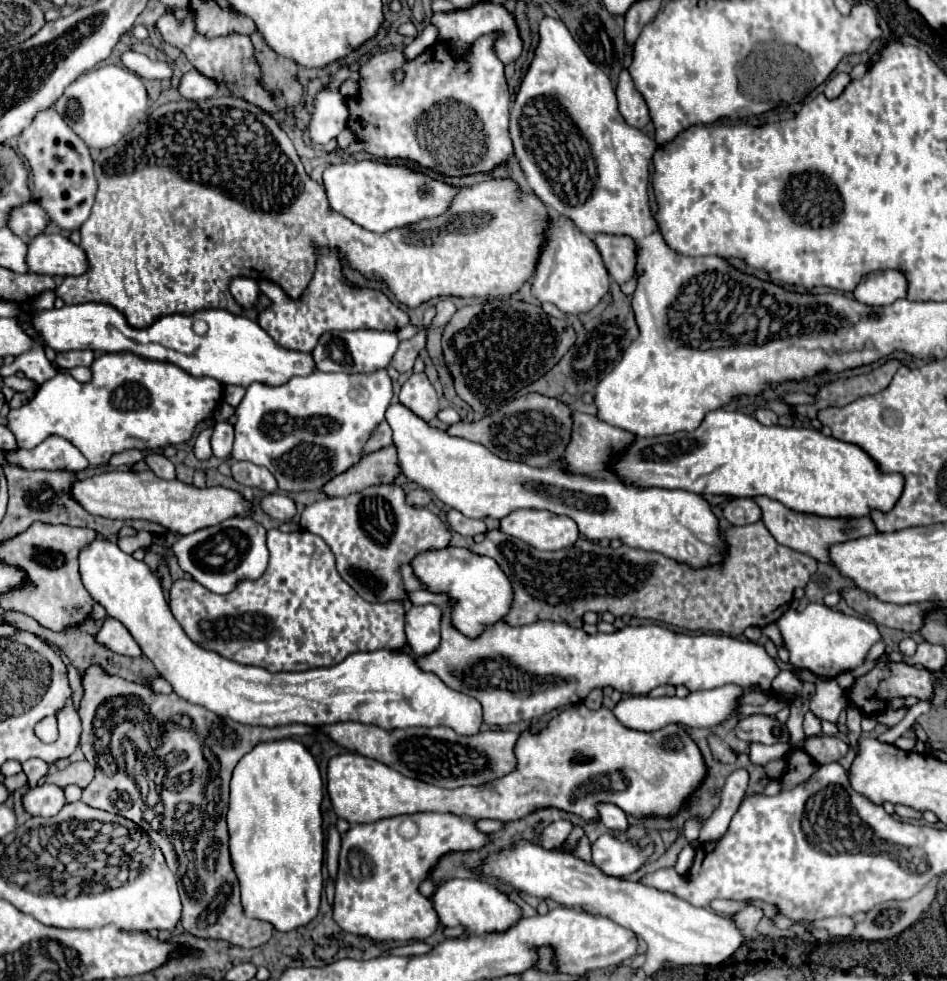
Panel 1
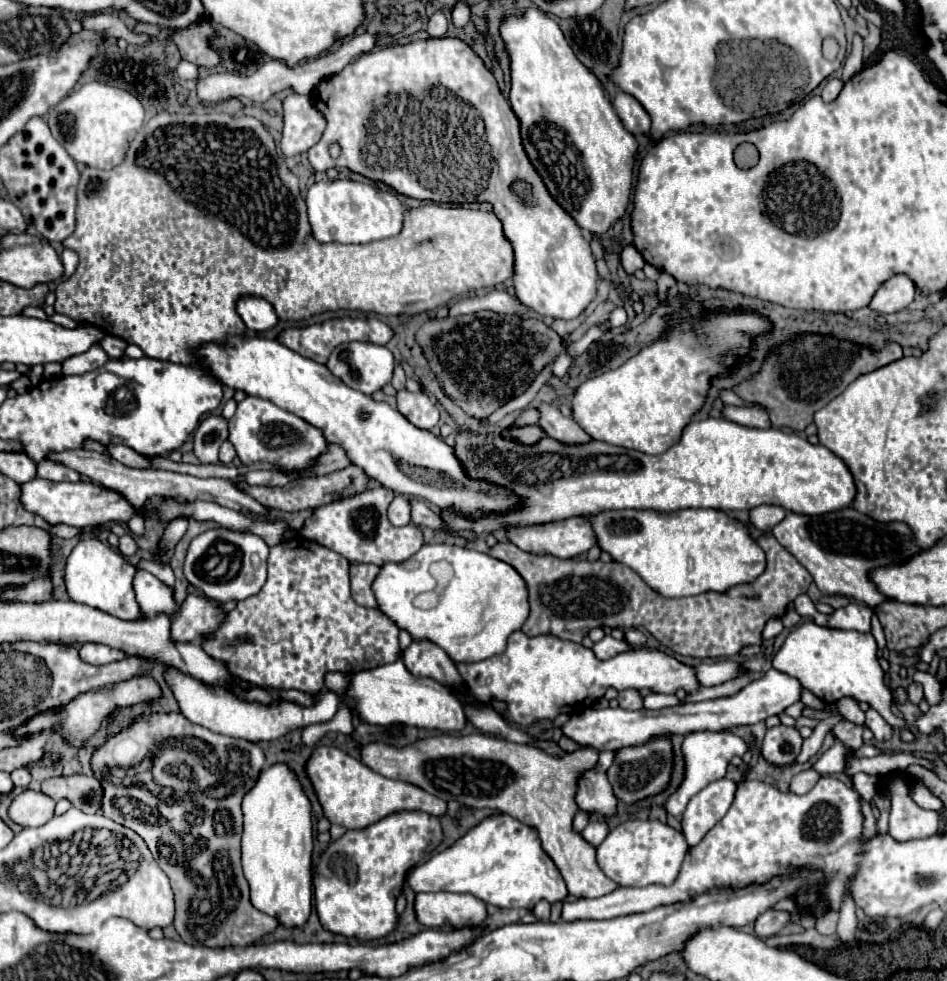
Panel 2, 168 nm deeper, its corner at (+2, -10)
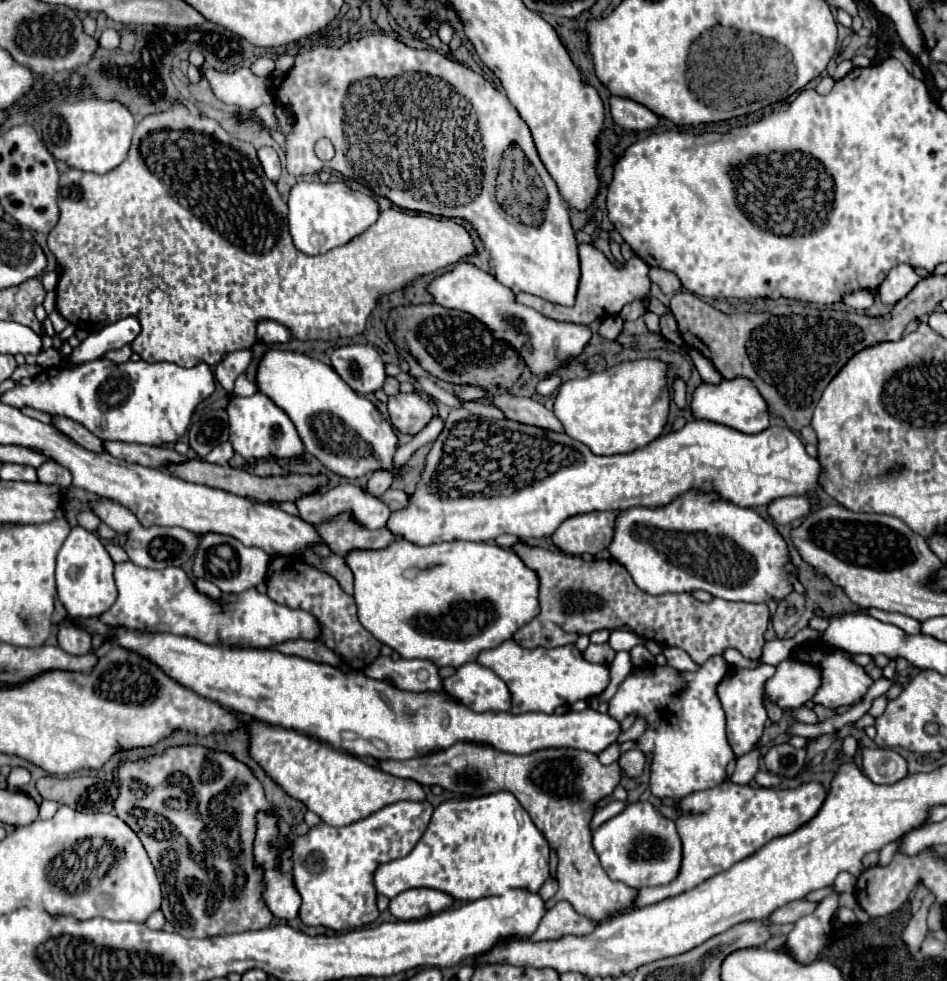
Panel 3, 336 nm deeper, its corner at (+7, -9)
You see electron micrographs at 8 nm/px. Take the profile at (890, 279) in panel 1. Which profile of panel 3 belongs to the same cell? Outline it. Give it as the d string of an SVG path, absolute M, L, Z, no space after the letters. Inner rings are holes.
M896 265L888 277L884 279L884 283L878 287L878 297L882 303L886 305L896 305L900 299L904 299L920 281L920 277L916 275L916 271L908 265Z

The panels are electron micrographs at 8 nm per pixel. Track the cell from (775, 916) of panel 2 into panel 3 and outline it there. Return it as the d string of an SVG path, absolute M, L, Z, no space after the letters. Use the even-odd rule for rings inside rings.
M792 901L786 903L784 907L778 907L772 915L768 915L768 921L774 925L784 925L784 923L796 923L800 917L812 913L816 907L816 903L808 903L808 901Z

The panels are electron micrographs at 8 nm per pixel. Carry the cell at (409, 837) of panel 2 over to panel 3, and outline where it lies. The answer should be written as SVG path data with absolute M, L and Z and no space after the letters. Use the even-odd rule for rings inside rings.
M398 801L346 827L320 823L304 837L292 839L294 883L302 897L300 919L306 925L324 925L334 931L360 929L380 915L376 905L374 873L382 863L406 857L424 835L432 805L428 801Z

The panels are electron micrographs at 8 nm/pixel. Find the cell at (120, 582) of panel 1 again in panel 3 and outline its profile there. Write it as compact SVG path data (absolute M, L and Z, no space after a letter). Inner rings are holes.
M74 527L70 531L56 559L56 587L58 599L70 617L100 617L114 605L118 597L114 561L96 533L90 533L84 527Z

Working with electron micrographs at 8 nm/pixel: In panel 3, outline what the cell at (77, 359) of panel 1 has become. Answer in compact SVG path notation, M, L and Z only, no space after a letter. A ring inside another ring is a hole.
M120 319L104 327L102 331L88 335L76 349L72 349L72 353L68 355L68 363L76 367L88 361L100 359L104 357L106 351L120 349L132 343L132 339L136 337L136 331L140 331L140 323L136 323L136 319Z

